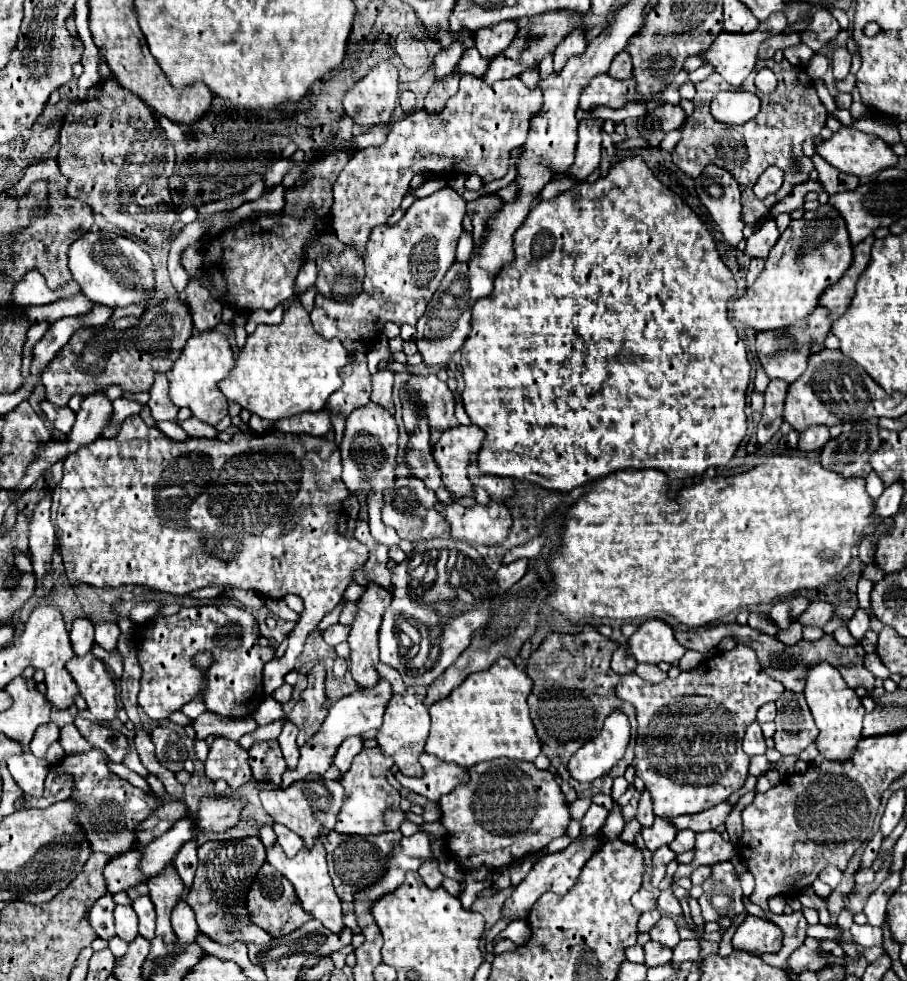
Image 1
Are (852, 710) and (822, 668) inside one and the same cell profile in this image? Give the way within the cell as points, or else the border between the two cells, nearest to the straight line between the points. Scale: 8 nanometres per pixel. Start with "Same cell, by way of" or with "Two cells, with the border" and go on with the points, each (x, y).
Same cell, by way of (838, 715)

